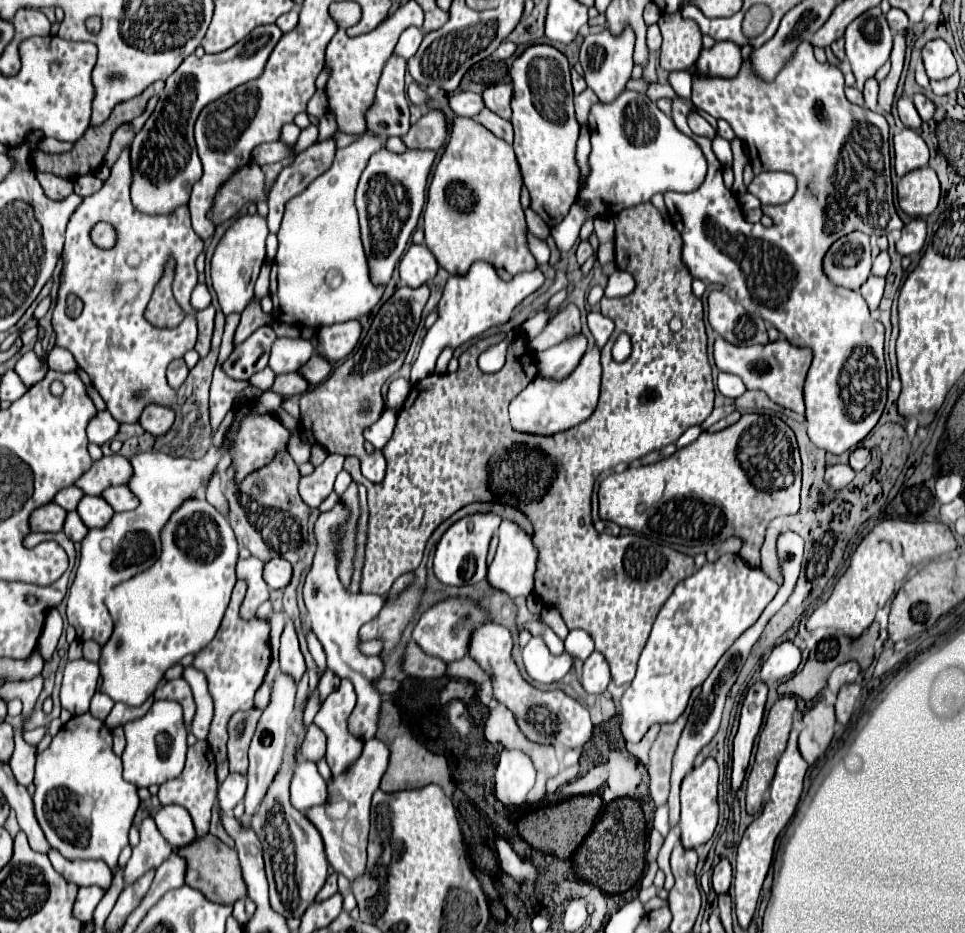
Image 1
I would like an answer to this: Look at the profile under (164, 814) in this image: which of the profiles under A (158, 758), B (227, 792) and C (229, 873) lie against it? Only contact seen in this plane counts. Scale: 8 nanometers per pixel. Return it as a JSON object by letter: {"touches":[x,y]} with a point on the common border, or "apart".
{"A":"apart","B":"apart","C":{"touches":[185,844]}}

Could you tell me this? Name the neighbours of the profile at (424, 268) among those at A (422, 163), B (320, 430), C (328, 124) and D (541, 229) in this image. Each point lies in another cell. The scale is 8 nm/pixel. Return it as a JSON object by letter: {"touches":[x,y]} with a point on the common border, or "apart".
{"A":{"touches":[403,253]},"B":{"touches":[416,286]},"C":"apart","D":"apart"}

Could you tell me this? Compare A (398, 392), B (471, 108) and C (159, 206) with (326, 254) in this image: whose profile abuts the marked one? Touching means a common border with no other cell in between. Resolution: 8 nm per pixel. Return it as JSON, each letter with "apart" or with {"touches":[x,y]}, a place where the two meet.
{"A":"apart","B":"apart","C":"apart"}

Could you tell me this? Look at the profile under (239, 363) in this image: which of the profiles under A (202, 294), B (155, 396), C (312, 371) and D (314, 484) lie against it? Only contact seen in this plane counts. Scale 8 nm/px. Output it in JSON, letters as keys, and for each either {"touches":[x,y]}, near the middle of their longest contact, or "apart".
{"A":"apart","B":"apart","C":"apart","D":"apart"}

